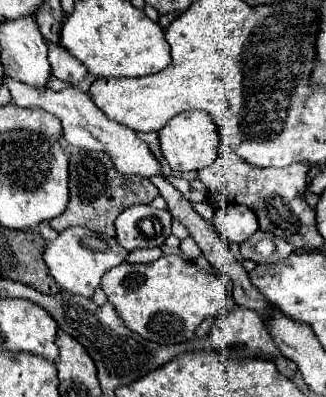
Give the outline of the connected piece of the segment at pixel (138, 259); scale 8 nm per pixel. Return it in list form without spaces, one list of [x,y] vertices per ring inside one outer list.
[[[135,249],[127,255],[125,261],[129,263],[149,263],[161,257],[161,249]]]

